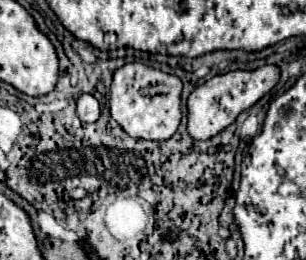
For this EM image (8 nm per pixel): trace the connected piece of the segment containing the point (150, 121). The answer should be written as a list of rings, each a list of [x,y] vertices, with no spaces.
[[[142,63],[122,65],[114,71],[110,85],[110,113],[112,119],[134,139],[170,139],[176,133],[180,121],[178,77]]]

